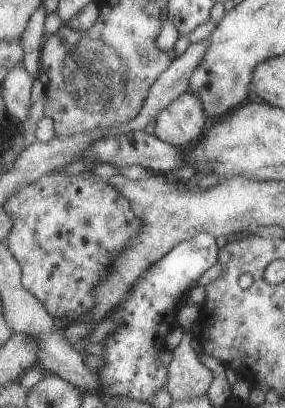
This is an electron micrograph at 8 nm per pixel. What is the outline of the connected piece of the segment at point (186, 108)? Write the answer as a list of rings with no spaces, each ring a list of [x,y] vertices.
[[[188,90],[161,111],[156,119],[155,136],[177,148],[191,148],[205,137],[205,123],[207,116],[201,99]]]

